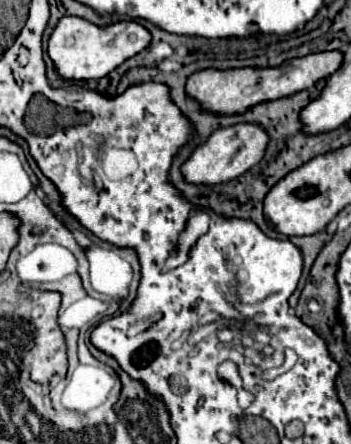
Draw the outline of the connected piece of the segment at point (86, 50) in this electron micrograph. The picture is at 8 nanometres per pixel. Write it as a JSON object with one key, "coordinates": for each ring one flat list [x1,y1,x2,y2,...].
{"coordinates":[[64,16,48,40,48,54,54,60,54,66,60,76,72,78,72,80,92,80,92,78,102,78,106,74,110,74,122,62,126,62,128,58,146,50,150,46,150,42,152,42,152,34,136,20,120,20,110,26,96,26,90,20,80,20,78,16]]}

